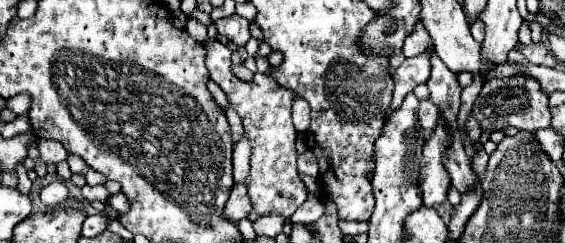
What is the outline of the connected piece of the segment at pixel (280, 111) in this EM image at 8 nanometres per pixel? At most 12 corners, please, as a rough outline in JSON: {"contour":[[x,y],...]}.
{"contour":[[207,39],[207,69],[251,143],[253,209],[291,217],[297,175],[295,93],[267,73],[245,83],[231,49]]}

